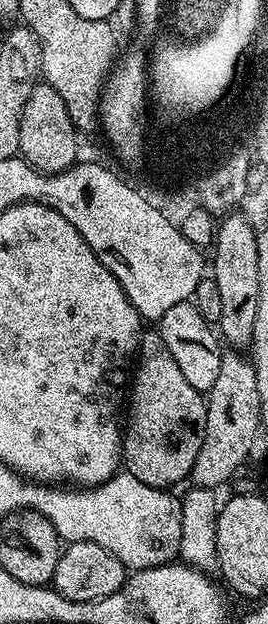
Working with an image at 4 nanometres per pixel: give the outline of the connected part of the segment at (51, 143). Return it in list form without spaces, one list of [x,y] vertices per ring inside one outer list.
[[[35,85],[20,115],[18,153],[21,157],[41,173],[62,173],[65,169],[72,168],[79,160],[78,140],[80,134],[68,115],[68,107],[64,107],[64,99],[60,99],[60,95],[56,95],[56,91],[52,91],[50,85]]]

